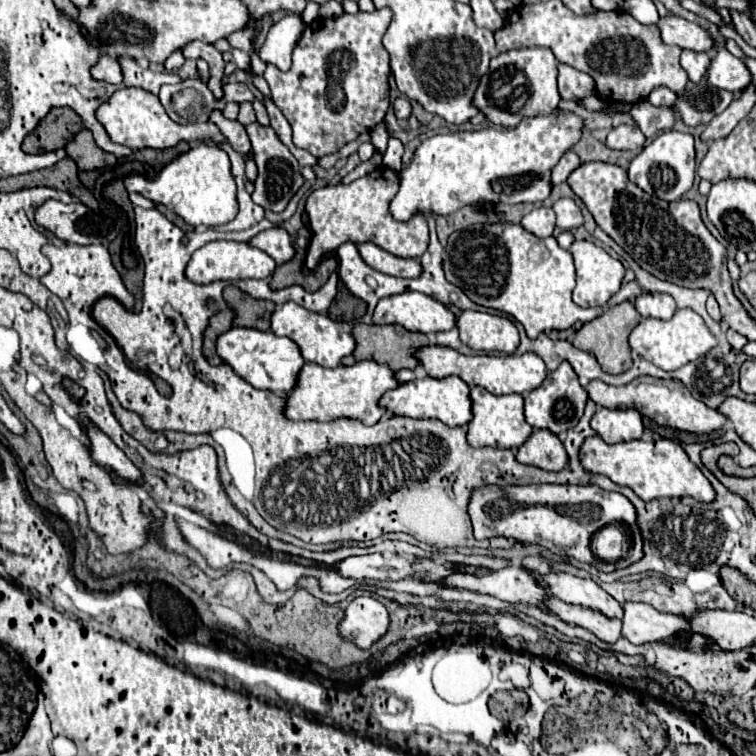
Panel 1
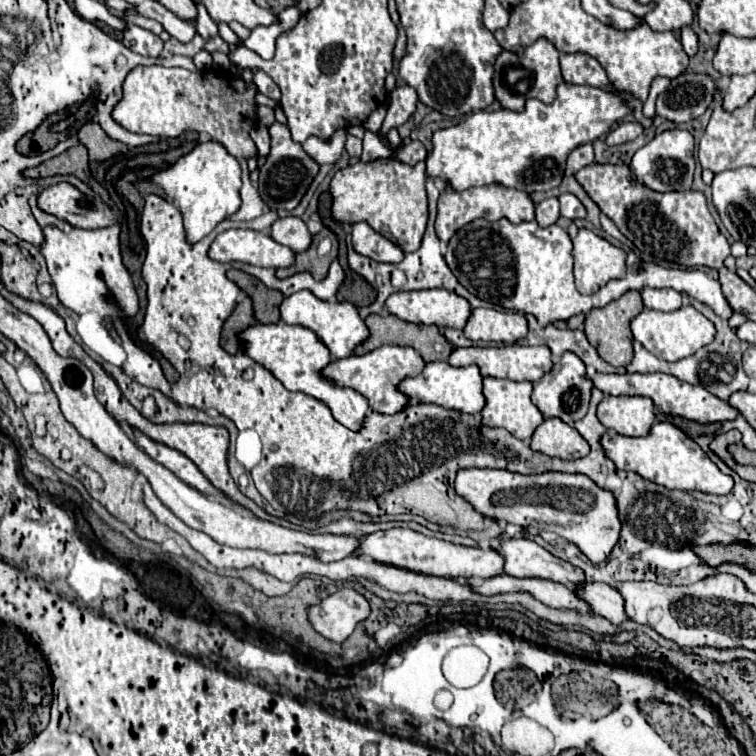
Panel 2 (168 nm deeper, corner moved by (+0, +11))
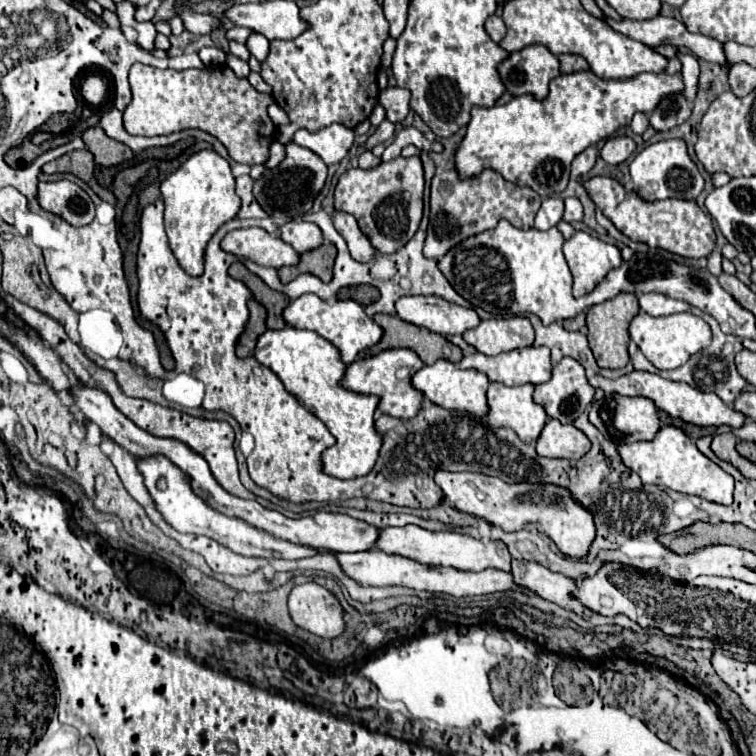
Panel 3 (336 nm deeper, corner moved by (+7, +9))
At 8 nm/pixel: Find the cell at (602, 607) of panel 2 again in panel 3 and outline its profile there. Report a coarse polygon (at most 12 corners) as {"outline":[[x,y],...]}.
{"outline":[[513,560],[517,584],[571,610],[593,614],[571,598],[575,580],[535,562]]}

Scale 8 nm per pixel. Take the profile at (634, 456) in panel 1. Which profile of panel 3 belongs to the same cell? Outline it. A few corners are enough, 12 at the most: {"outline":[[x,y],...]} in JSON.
{"outline":[[675,426],[619,444],[645,484],[733,502],[733,478]]}

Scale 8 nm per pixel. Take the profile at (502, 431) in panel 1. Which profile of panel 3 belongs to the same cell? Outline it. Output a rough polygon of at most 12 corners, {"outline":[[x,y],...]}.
{"outline":[[533,384],[487,390],[487,422],[535,442],[547,414]]}

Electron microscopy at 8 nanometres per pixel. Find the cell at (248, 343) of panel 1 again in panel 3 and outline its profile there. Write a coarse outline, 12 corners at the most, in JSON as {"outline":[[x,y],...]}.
{"outline":[[285,326],[255,358],[337,438],[321,456],[341,480],[381,448],[379,398],[339,384],[345,364],[317,332]]}

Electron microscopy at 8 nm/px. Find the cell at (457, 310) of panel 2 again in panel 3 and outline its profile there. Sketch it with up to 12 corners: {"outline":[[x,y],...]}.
{"outline":[[403,296],[395,310],[405,322],[441,336],[481,322],[473,308],[439,296]]}

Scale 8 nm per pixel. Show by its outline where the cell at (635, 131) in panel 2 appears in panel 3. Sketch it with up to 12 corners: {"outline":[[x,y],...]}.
{"outline":[[613,136],[601,148],[601,158],[619,164],[635,152],[629,136]]}

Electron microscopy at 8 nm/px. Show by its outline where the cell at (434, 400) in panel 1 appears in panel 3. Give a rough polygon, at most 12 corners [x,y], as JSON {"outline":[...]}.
{"outline":[[437,360],[411,384],[447,410],[487,414],[489,378]]}

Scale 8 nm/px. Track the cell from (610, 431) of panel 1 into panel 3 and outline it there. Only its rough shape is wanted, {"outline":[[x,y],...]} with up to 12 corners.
{"outline":[[605,394],[589,422],[613,444],[653,440],[661,428],[649,398]]}

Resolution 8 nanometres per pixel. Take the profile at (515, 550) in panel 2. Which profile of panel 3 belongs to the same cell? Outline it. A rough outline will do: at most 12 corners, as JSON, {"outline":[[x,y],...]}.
{"outline":[[383,528],[375,550],[421,564],[511,572],[503,542]]}

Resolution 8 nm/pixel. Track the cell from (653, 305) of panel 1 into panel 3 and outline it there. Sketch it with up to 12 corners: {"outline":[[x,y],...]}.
{"outline":[[641,294],[639,306],[649,316],[689,310],[683,300],[665,294]]}

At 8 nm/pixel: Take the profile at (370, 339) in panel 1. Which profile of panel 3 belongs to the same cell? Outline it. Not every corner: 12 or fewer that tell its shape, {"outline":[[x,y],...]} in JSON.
{"outline":[[375,314],[383,338],[367,356],[411,348],[425,364],[459,362],[461,350],[445,336],[411,326],[397,316]]}

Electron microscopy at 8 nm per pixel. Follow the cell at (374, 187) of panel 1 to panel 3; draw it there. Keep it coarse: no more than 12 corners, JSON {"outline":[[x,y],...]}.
{"outline":[[419,156],[351,168],[335,210],[393,254],[423,216]]}

